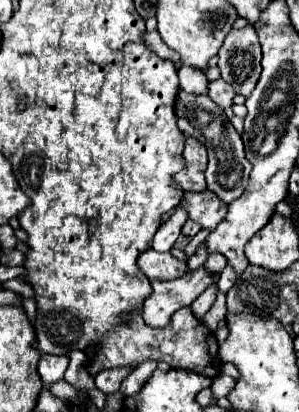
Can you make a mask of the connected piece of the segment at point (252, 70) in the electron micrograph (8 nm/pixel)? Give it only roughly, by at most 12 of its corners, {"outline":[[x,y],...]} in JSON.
{"outline":[[250,24],[232,30],[218,50],[222,80],[250,96],[262,50]]}

